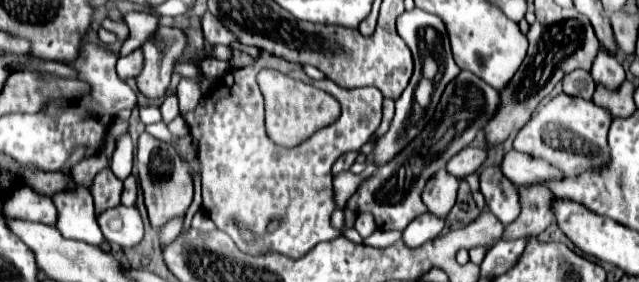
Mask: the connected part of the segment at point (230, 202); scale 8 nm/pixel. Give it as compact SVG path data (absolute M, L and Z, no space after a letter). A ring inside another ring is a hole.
M262 51L254 65L230 69L216 85L214 93L202 97L198 107L188 113L190 133L198 141L202 207L216 227L234 239L238 249L256 257L262 253L280 253L290 259L300 259L314 245L344 235L342 229L336 229L330 221L332 213L338 209L330 167L342 153L360 149L382 121L382 93L378 89L342 89L334 81L312 81L304 71L300 77L300 73L290 69L302 67ZM264 67L284 71L292 77L296 75L304 83L332 93L342 105L340 119L326 129L318 129L314 137L308 137L292 149L272 143L268 133L264 133L264 101L256 81L256 75ZM234 219L250 225L258 233L258 241L252 245L244 243ZM270 223L278 223L278 227L266 233Z

